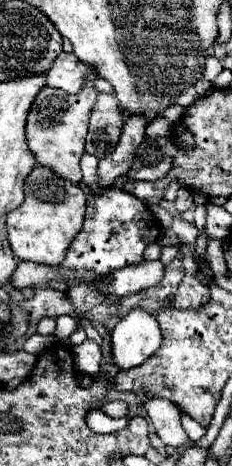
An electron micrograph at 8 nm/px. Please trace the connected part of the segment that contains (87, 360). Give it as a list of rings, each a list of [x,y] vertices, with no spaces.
[[[83,341],[81,345],[73,347],[73,357],[81,373],[95,375],[101,365],[101,347],[93,341]]]

